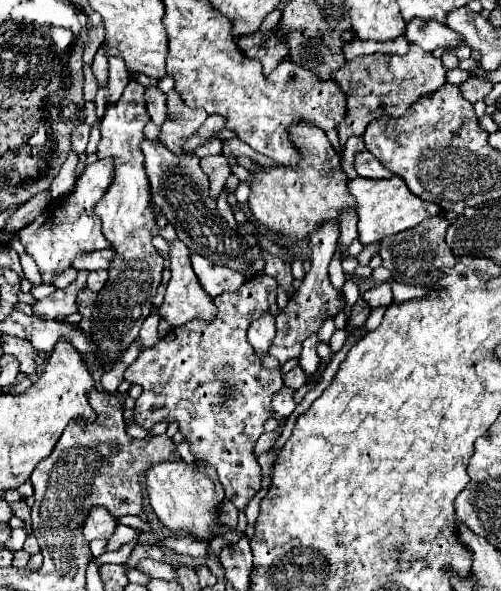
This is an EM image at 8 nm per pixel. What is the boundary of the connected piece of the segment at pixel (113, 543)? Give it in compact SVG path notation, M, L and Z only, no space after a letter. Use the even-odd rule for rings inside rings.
M119 525L117 527L117 533L107 541L107 549L109 551L115 551L115 549L119 549L119 545L129 543L133 537L137 537L137 529L127 527L127 525Z

